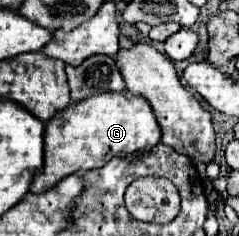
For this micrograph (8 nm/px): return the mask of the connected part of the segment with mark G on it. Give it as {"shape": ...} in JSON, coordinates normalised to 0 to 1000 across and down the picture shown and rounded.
{"shape":[[[439,390],[414,407],[372,407],[289,449],[280,466],[238,475],[188,534],[188,695],[180,720],[138,754],[121,814],[188,814],[272,746],[414,712],[473,661],[615,644],[674,585],[665,525],[615,424],[523,390]]]}

